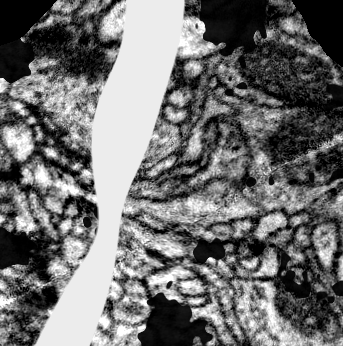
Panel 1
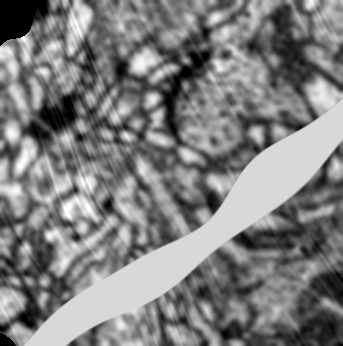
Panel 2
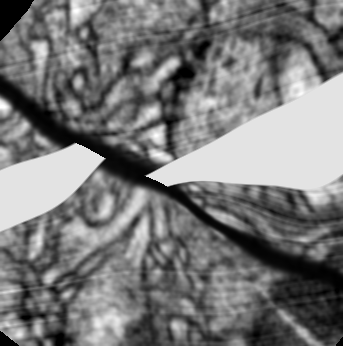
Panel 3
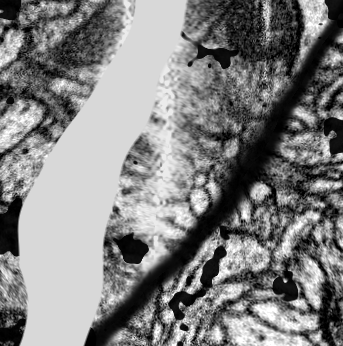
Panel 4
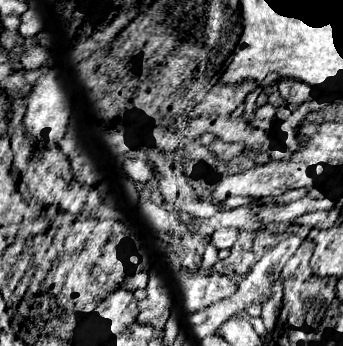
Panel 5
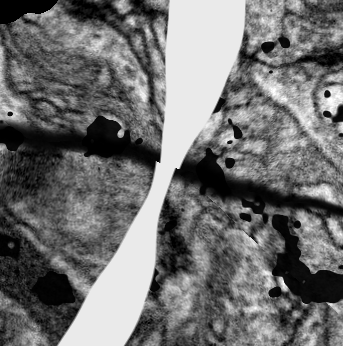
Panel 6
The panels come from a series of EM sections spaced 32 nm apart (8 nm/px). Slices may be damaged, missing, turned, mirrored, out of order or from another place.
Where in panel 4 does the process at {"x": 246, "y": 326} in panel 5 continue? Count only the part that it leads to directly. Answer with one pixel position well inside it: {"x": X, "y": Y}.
{"x": 277, "y": 314}

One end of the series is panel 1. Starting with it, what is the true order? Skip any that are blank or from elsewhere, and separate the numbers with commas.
1, 2, 3, 4, 5, 6

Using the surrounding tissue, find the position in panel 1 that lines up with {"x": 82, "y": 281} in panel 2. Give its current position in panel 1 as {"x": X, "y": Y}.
{"x": 242, "y": 320}

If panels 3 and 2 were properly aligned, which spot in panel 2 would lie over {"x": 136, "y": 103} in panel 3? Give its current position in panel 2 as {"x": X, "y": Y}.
{"x": 132, "y": 99}

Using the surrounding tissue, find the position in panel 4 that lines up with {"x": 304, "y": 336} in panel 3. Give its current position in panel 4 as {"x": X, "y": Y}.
{"x": 268, "y": 9}

